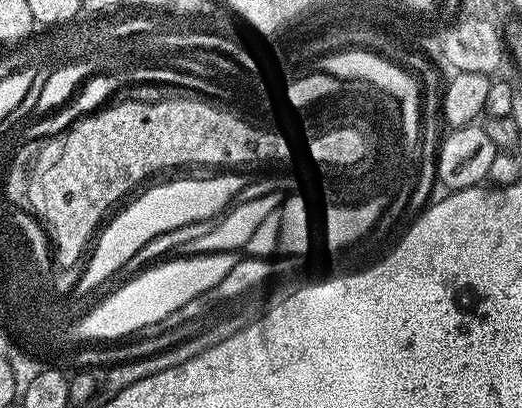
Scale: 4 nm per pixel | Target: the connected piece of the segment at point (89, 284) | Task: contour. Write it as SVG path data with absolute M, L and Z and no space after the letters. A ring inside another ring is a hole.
M215 183L207 184L171 184L171 188L155 188L151 196L143 196L135 208L127 208L111 228L107 228L107 236L103 236L103 244L99 244L99 252L95 252L95 260L91 260L87 277L82 287L86 297L94 293L110 276L115 276L146 243L158 235L165 234L181 226L189 226L193 222L201 222L211 217L218 217L224 209L219 186Z

